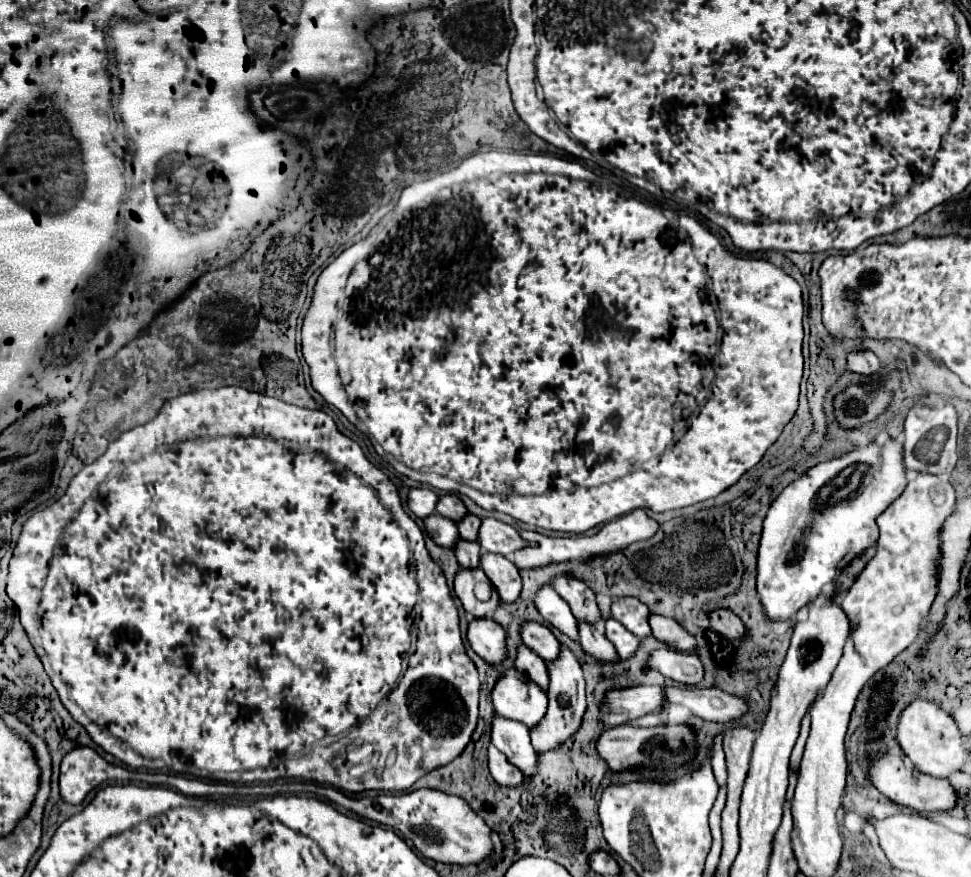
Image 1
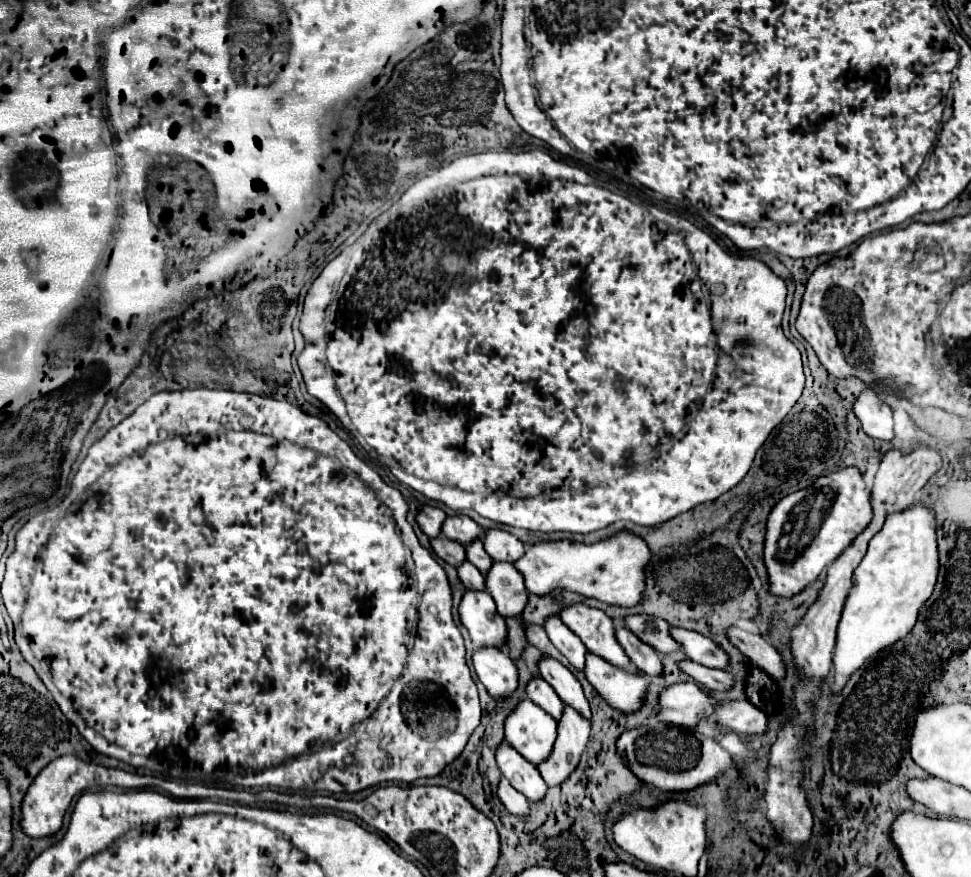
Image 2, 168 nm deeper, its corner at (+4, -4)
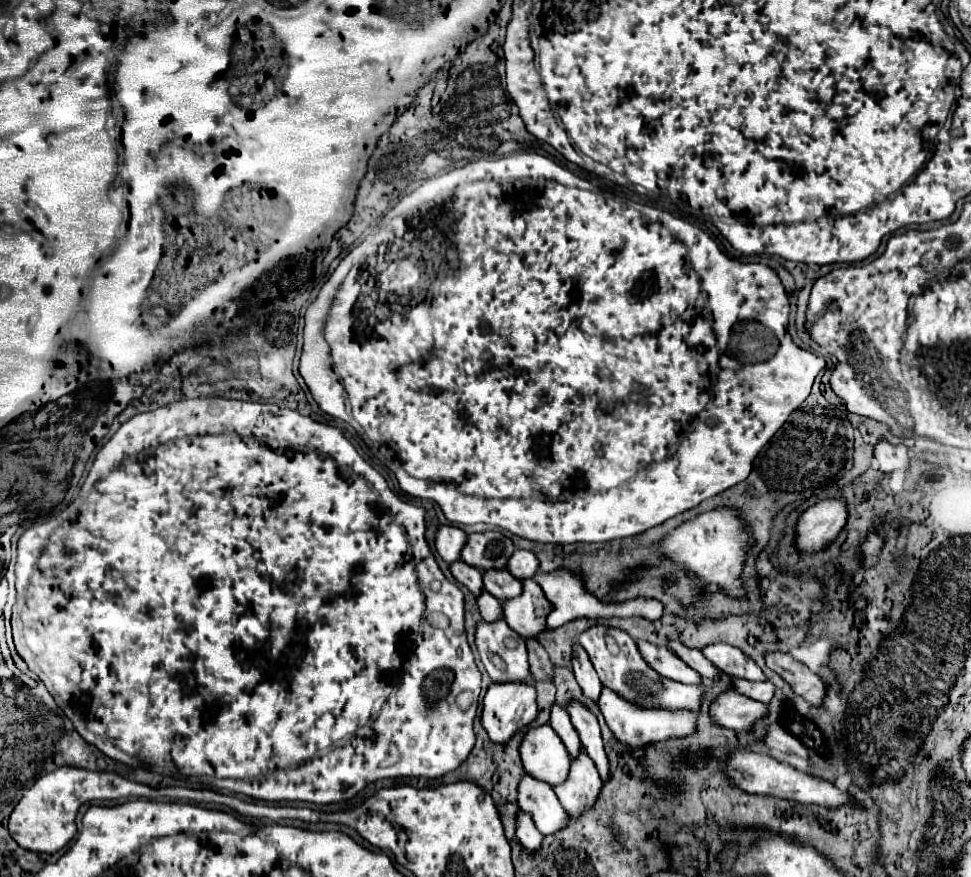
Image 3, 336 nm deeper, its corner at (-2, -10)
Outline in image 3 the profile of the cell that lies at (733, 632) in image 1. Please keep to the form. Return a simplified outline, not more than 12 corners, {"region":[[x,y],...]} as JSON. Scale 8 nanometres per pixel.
{"region":[[778,654],[778,674],[798,696],[822,706],[828,686],[790,654]]}

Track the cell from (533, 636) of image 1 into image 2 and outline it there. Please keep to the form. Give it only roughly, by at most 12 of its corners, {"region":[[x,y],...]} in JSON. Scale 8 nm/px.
{"region":[[542,656],[538,672],[562,702],[590,718],[582,684],[564,664]]}

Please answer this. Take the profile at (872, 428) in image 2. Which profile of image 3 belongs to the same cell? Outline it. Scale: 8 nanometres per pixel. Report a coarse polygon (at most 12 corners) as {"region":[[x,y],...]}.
{"region":[[878,442],[876,466],[882,474],[908,470],[906,446]]}

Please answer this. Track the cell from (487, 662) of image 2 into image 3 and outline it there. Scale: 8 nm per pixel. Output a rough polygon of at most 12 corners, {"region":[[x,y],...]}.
{"region":[[490,684],[482,728],[506,744],[532,724],[536,690],[530,684]]}

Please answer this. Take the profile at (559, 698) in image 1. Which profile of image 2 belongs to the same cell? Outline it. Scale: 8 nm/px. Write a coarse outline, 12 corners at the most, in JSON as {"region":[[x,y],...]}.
{"region":[[564,704],[552,756],[538,764],[548,786],[576,768],[590,720]]}

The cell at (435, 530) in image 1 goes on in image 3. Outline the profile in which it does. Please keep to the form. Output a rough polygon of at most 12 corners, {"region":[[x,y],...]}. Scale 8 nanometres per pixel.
{"region":[[462,560],[450,572],[474,596],[482,592],[482,572]]}

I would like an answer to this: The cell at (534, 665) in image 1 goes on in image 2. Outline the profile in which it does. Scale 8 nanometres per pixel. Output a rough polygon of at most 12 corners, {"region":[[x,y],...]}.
{"region":[[540,676],[526,684],[526,696],[554,720],[562,714],[562,700]]}

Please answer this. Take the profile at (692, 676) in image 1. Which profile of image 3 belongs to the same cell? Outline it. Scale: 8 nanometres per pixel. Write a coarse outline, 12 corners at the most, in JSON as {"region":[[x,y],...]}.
{"region":[[734,680],[734,688],[754,700],[770,702],[772,682]]}

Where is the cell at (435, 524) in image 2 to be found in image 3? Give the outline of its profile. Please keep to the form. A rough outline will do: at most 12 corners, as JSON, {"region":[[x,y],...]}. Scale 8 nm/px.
{"region":[[440,526],[436,550],[446,564],[460,560],[468,534]]}

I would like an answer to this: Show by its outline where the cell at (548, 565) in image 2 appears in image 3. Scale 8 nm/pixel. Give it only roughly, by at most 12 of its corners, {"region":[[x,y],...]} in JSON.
{"region":[[566,568],[538,574],[554,610],[548,628],[572,620],[658,620],[656,600],[606,604],[586,592],[584,580]]}

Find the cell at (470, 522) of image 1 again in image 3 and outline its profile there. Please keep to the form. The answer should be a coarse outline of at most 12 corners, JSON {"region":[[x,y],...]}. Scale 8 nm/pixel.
{"region":[[508,570],[484,572],[484,588],[500,602],[522,592]]}

